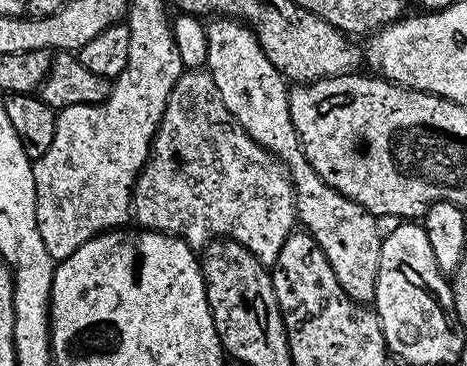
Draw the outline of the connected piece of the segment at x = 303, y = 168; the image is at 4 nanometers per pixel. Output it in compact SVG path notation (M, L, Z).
M220 17L206 25L206 38L208 39L208 55L205 68L214 77L216 87L220 87L220 99L224 99L224 107L232 111L234 118L246 128L246 133L252 140L263 145L290 172L290 181L294 185L294 211L297 220L301 228L310 233L312 239L316 239L316 243L324 251L332 271L336 271L336 279L340 287L344 287L346 294L354 301L373 302L376 279L380 271L380 247L383 239L377 229L378 218L364 207L357 205L352 199L340 195L340 191L328 187L328 183L324 183L324 179L320 179L320 175L312 171L312 163L308 163L302 146L298 144L298 132L292 123L287 78L278 72L275 65L268 59L268 55L264 55L254 30L242 24L241 21Z

